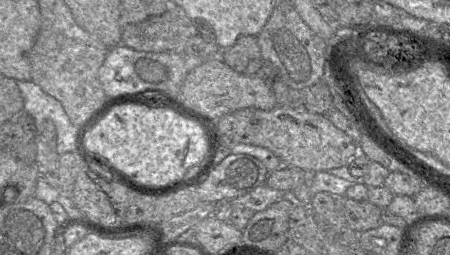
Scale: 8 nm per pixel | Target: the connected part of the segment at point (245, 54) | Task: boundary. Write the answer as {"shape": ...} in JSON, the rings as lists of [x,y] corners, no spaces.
{"shape":[[[242,36],[233,46],[220,51],[220,58],[234,71],[255,76],[263,64],[256,36]]]}

